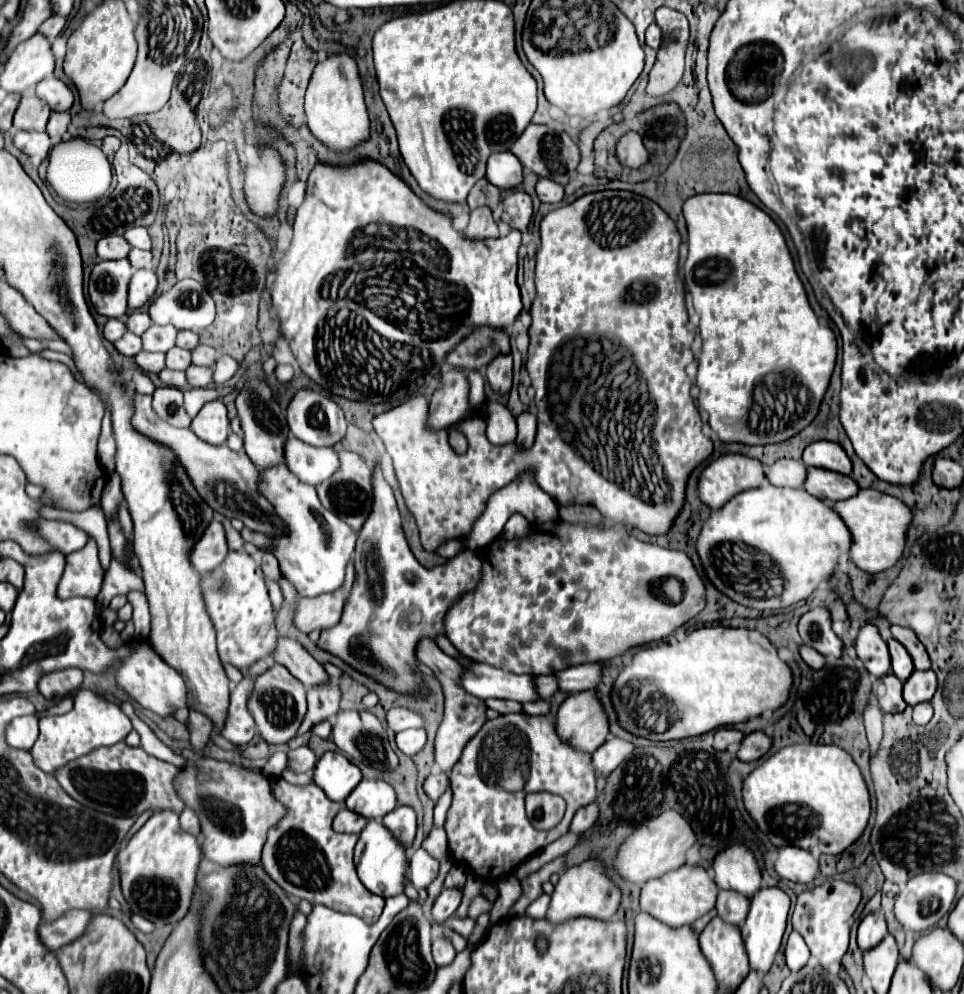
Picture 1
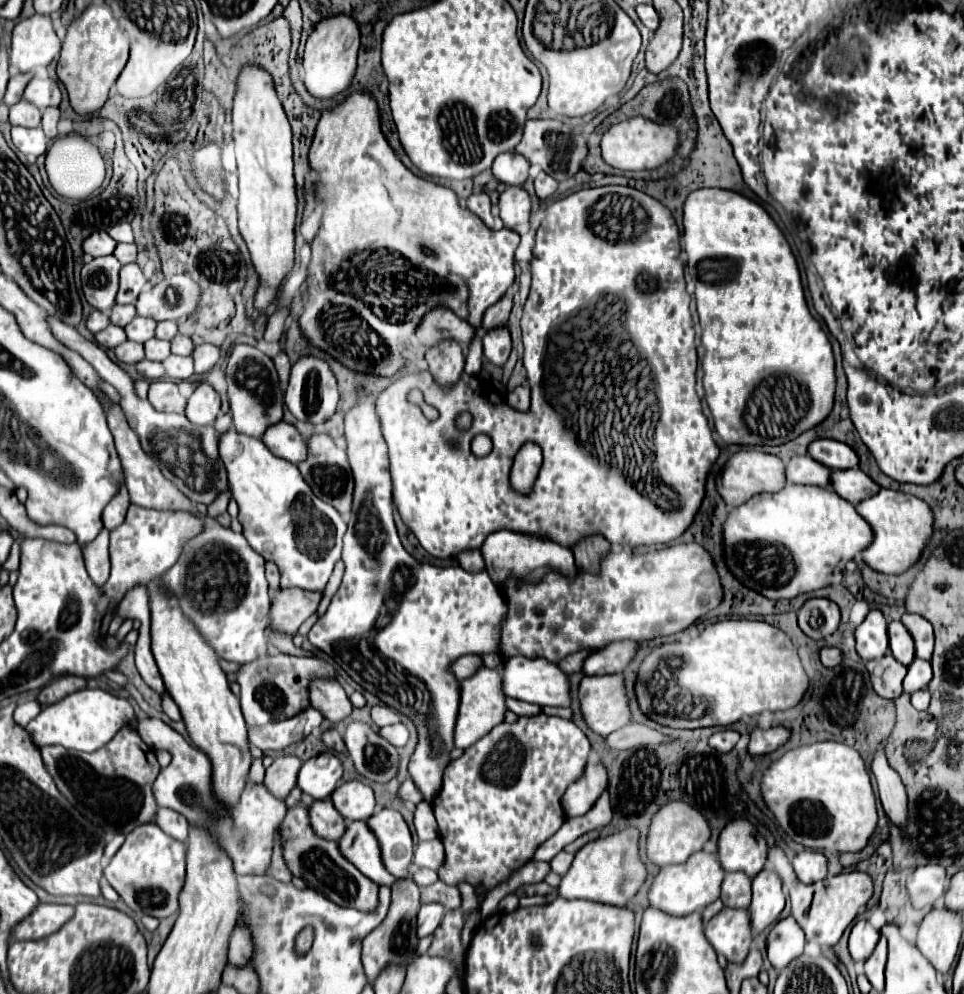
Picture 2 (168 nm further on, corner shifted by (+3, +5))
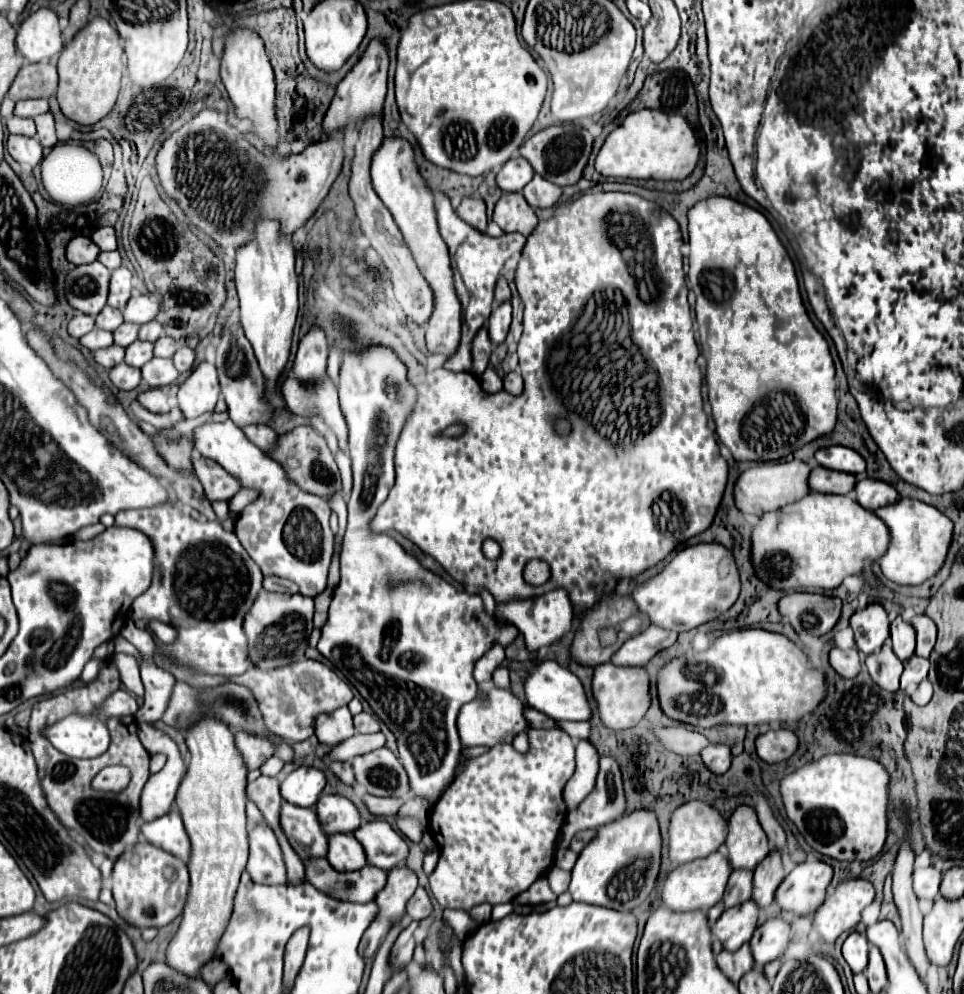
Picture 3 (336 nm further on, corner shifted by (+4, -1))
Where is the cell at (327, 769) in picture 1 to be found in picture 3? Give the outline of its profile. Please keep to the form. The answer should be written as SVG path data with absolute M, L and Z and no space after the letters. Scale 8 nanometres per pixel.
M298 767L280 783L280 795L284 801L298 807L312 807L318 801L320 791L326 785L322 771L312 767Z

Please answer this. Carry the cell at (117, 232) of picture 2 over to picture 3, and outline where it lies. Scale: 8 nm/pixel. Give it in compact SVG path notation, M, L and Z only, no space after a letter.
M100 227L90 237L100 247L100 251L114 251L116 249L116 235L114 235L112 227Z

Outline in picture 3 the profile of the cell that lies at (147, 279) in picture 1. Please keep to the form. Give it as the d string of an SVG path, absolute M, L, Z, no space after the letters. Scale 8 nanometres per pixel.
M126 267L114 269L110 277L108 305L116 309L124 309L124 303L130 299L130 291L132 291L132 273Z

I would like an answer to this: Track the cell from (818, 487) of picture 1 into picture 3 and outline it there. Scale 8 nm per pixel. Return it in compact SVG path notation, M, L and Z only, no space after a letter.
M860 479L856 483L854 493L856 493L856 501L870 511L876 511L878 507L892 505L900 497L892 485L878 481L878 479Z

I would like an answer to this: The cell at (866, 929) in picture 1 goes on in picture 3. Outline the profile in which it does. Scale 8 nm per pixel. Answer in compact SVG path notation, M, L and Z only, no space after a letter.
M852 931L842 945L842 955L844 955L846 963L850 965L852 973L862 973L862 969L868 965L868 939L866 939L866 935Z

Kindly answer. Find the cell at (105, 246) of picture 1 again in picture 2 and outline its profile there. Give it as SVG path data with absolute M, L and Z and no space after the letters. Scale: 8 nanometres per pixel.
M93 233L85 239L83 251L91 257L101 257L101 255L111 255L117 247L117 241L111 239L107 233Z

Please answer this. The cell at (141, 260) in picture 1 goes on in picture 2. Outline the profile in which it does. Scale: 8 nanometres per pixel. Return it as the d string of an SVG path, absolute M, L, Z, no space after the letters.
M119 243L117 249L113 251L115 257L119 257L119 261L125 265L125 263L135 263L137 261L137 245L135 243Z

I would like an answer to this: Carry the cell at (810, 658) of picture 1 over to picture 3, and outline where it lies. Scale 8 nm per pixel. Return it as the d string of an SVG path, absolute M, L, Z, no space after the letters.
M834 647L830 651L830 665L836 669L836 673L840 673L842 677L856 677L860 673L860 655L858 649L850 649L850 651L842 651L838 647Z

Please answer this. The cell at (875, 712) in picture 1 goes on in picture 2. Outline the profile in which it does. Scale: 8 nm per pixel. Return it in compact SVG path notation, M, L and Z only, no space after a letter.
M877 745L877 751L875 751L873 763L871 763L871 771L877 779L879 797L881 797L887 817L895 825L903 825L905 817L907 817L907 793L905 793L905 787L903 787L899 775L889 767L883 745Z

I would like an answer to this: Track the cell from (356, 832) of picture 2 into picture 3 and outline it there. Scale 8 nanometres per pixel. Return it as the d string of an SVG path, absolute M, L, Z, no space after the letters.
M328 835L326 859L336 871L356 871L368 865L364 849L356 843L354 835Z

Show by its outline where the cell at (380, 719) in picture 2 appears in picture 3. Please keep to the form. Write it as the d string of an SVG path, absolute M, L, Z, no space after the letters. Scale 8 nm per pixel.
M360 713L360 715L354 715L354 729L358 733L378 733L380 725L378 725L378 721L372 715Z

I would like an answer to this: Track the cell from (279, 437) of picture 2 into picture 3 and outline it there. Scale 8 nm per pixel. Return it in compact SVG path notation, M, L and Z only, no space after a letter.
M248 425L248 427L242 427L242 431L262 451L270 451L274 447L276 433L268 425Z

